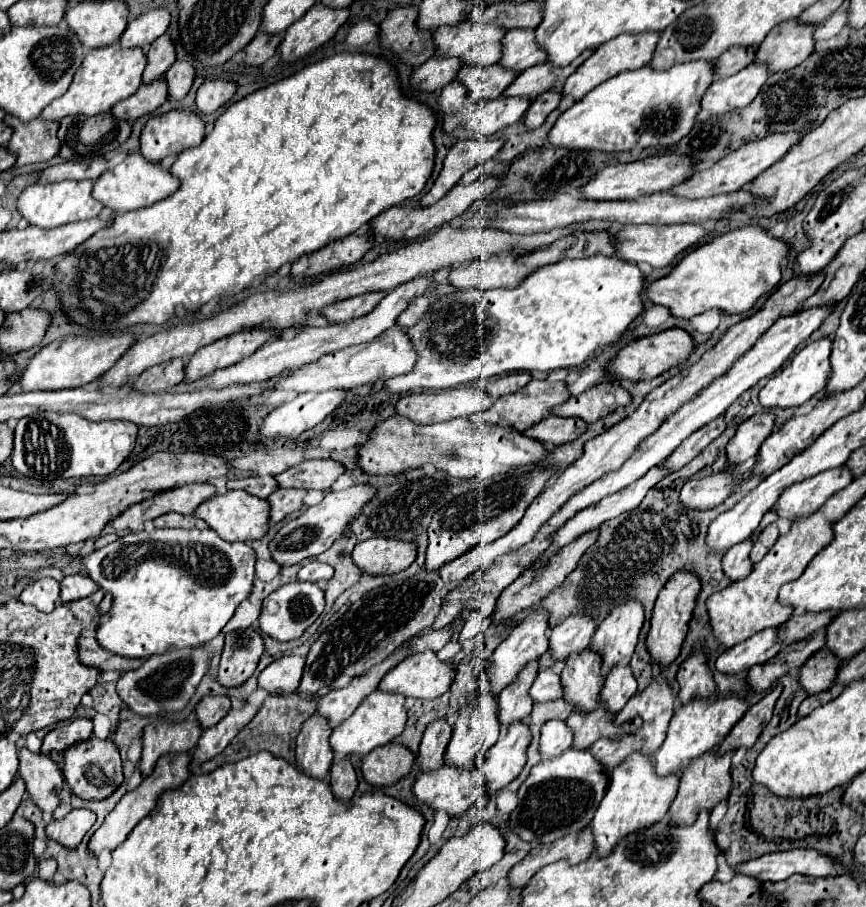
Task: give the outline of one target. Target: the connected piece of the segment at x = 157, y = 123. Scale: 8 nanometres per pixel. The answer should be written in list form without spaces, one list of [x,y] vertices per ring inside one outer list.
[[[173,109],[151,117],[141,131],[141,153],[149,161],[199,145],[205,139],[205,123],[193,109]]]

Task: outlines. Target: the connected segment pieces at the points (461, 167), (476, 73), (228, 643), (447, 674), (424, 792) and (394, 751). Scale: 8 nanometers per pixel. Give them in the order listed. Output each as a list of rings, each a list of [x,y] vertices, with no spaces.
[[[463,139],[463,141],[457,141],[445,157],[441,175],[437,177],[437,181],[433,183],[429,193],[425,197],[421,197],[421,205],[429,207],[431,203],[437,203],[453,185],[459,183],[463,173],[467,173],[469,169],[491,159],[503,147],[503,143],[505,143],[503,139]]]
[[[497,63],[489,67],[463,65],[457,75],[457,81],[467,87],[471,101],[489,101],[499,97],[515,81],[517,75],[517,71],[505,69]]]
[[[249,627],[245,631],[233,631],[225,635],[225,649],[221,655],[217,679],[225,687],[237,687],[245,683],[263,655],[265,645],[261,635]]]
[[[427,649],[409,655],[403,663],[391,669],[379,683],[381,691],[401,693],[415,699],[435,699],[443,695],[455,679],[455,667],[449,661],[439,661],[435,651]]]
[[[451,765],[421,773],[413,785],[413,793],[419,801],[431,805],[435,811],[445,809],[451,817],[461,815],[483,795],[489,795],[473,783],[473,775],[469,769]]]
[[[387,743],[363,757],[361,771],[367,783],[375,787],[389,787],[413,771],[413,761],[415,755],[407,747]]]

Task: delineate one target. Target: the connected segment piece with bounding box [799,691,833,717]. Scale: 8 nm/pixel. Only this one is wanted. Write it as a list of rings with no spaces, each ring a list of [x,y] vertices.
[[[825,691],[825,693],[819,693],[819,695],[809,695],[809,697],[801,703],[801,707],[799,707],[799,715],[801,715],[801,717],[809,715],[813,709],[821,707],[821,705],[827,703],[829,699],[833,699],[833,693],[831,693],[831,691]]]

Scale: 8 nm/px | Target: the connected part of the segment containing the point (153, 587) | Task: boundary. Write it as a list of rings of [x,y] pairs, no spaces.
[[[153,529],[127,533],[115,543],[95,549],[79,561],[87,569],[87,575],[101,589],[113,595],[109,617],[97,627],[97,643],[115,655],[131,659],[149,659],[153,655],[163,655],[169,649],[199,647],[209,643],[221,633],[239,603],[247,599],[255,577],[255,551],[239,541],[223,541],[211,529]]]

